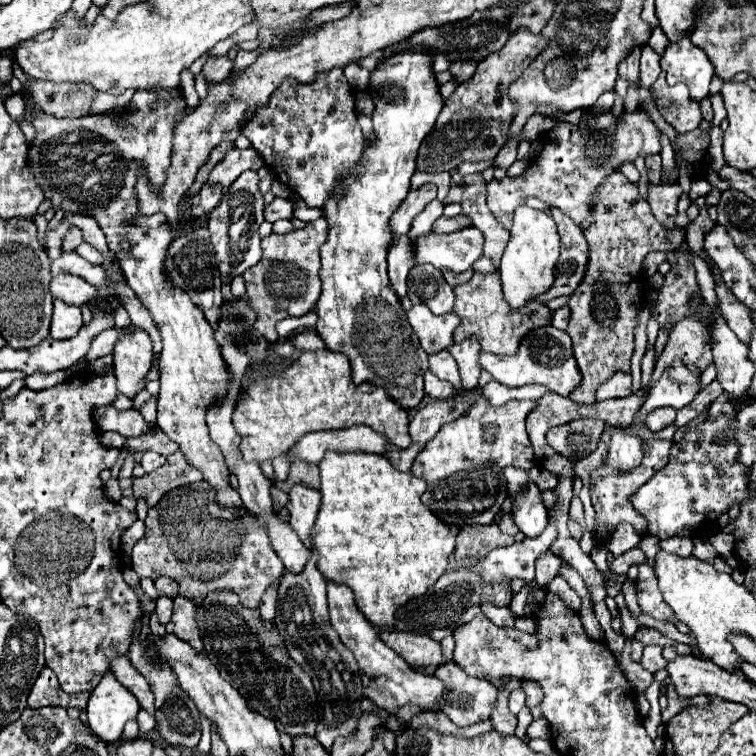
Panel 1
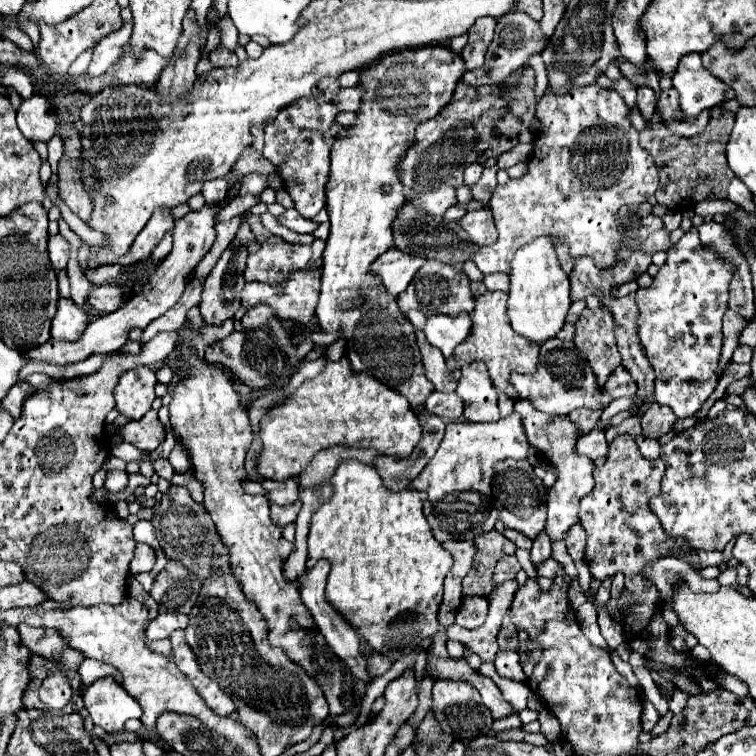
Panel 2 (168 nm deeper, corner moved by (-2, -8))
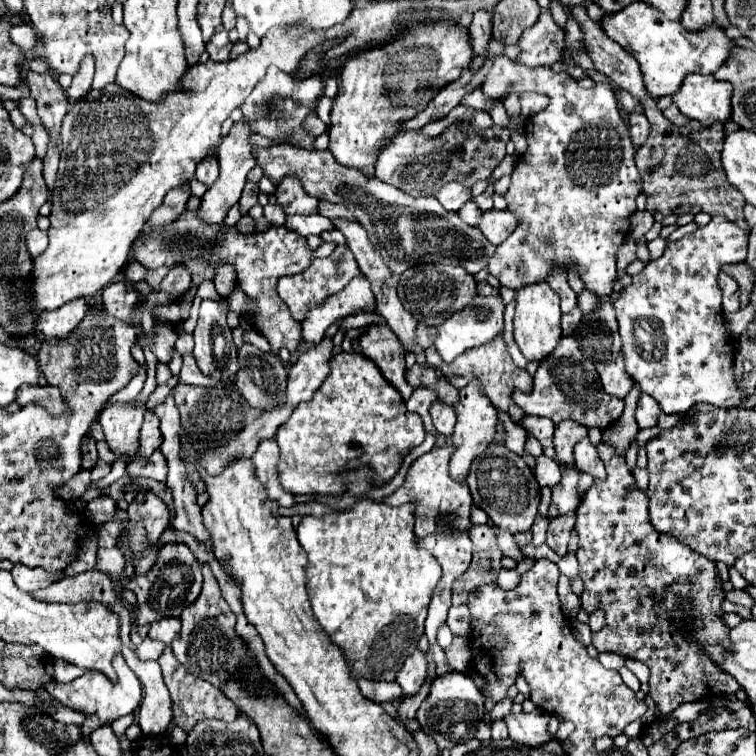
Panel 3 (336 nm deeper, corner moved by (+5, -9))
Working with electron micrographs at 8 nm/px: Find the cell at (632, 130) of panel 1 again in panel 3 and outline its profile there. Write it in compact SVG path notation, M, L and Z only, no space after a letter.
M505 55L493 57L493 65L483 81L481 89L491 99L524 92L547 93L551 99L547 109L531 115L525 123L523 133L527 139L527 151L519 157L511 173L511 187L505 195L507 211L521 217L521 225L507 237L507 241L497 245L495 255L489 261L489 273L495 275L503 287L517 291L523 285L545 281L553 261L563 265L575 261L587 291L599 297L609 295L613 291L613 281L617 279L615 255L629 233L629 221L635 213L635 197L641 193L635 149L629 141L629 129L620 115L611 85L597 83L583 89L567 73L555 73L553 69L525 69Z

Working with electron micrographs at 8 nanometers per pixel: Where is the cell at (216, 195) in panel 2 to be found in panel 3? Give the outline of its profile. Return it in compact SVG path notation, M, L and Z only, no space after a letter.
M209 153L199 165L197 165L197 181L205 183L205 185L213 185L213 181L217 179L217 173L219 173L219 163L217 163L217 157L215 153Z

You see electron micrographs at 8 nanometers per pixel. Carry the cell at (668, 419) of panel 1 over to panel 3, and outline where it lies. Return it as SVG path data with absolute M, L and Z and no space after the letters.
M641 393L639 401L637 401L637 411L635 411L635 417L637 417L639 429L655 427L655 425L657 425L657 417L659 417L659 413L661 413L659 403L657 403L651 395Z

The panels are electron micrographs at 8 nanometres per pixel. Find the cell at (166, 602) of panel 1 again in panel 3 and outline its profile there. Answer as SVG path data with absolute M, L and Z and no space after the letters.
M159 619L159 621L151 623L149 637L169 645L179 635L179 631L181 631L181 619Z

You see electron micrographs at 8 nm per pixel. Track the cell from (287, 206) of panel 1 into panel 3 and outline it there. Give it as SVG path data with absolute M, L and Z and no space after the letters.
M313 213L313 215L293 215L293 217L287 217L287 223L285 223L287 229L293 229L295 233L303 235L303 237L309 237L309 235L321 235L323 231L331 231L333 229L333 223L331 219L319 215L319 213Z

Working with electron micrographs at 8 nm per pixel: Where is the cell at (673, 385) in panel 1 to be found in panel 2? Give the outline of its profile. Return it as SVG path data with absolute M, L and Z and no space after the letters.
M688 230L668 250L668 260L650 288L638 288L638 336L656 372L656 402L676 408L678 418L694 416L714 392L722 350L722 316L728 308L728 282L734 264L722 262L700 244L698 230Z

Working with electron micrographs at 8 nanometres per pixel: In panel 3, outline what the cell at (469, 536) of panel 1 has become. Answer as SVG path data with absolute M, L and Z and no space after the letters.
M473 525L467 531L469 539L473 541L473 561L469 569L457 577L453 583L453 605L463 605L471 589L483 583L491 583L497 579L501 569L501 549L497 547L497 539L487 525Z

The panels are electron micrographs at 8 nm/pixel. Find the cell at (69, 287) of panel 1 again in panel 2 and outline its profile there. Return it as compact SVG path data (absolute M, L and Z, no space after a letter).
M104 284L104 286L96 286L84 300L84 304L88 304L90 308L98 310L98 312L114 312L116 308L120 308L122 304L122 296L124 292L120 290L120 286L116 284Z

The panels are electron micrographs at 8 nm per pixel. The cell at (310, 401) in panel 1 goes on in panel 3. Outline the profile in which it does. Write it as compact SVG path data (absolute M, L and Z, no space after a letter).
M339 353L333 357L331 373L321 389L317 389L311 401L295 407L289 421L279 427L275 441L281 449L281 485L287 491L291 491L293 495L343 495L347 491L343 475L361 467L361 461L373 471L373 485L381 487L389 483L397 475L405 455L425 441L425 427L417 413L407 411L401 393L397 393L397 389L393 389L393 385L389 385L389 381L381 377L381 371L373 361L367 361L367 357L361 353Z

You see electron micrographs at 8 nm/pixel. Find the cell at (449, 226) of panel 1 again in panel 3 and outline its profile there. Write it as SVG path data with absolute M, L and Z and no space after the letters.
M485 211L481 217L481 225L479 229L485 233L485 237L493 243L499 245L503 243L519 225L519 219L515 215L511 215L509 211Z

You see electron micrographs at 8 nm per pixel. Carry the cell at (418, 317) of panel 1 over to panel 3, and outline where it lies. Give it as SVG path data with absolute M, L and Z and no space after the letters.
M477 295L463 311L449 317L439 327L439 337L437 337L437 343L435 343L443 361L451 363L463 351L473 349L473 347L481 347L481 345L493 341L495 337L499 337L503 333L503 311L505 311L505 301L503 301L501 295L491 295L491 297Z

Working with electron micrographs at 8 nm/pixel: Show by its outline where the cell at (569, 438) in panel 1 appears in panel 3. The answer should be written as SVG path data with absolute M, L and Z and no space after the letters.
M583 439L575 445L575 465L581 473L589 473L595 479L605 479L605 467L597 457L597 449L589 445L589 439Z

